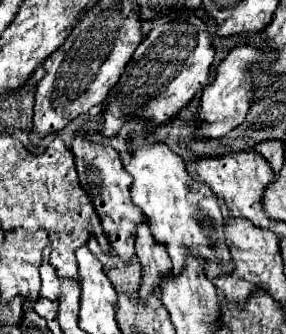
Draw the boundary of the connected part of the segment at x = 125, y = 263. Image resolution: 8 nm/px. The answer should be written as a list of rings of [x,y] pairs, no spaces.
[[[93,234],[87,242],[89,250],[101,260],[101,264],[105,264],[105,272],[109,276],[109,280],[113,282],[113,286],[117,288],[117,292],[127,292],[129,296],[137,296],[139,290],[139,282],[141,282],[141,264],[137,260],[137,256],[133,256],[133,260],[121,260],[113,250],[103,252],[101,246],[97,244],[97,236]]]

